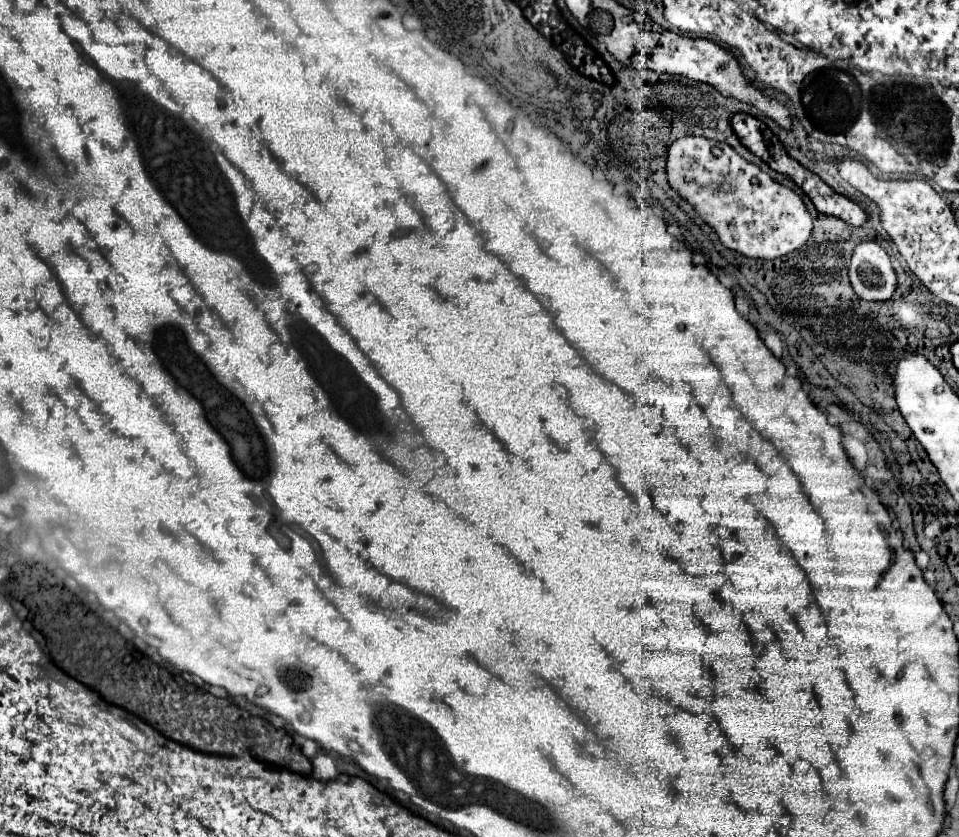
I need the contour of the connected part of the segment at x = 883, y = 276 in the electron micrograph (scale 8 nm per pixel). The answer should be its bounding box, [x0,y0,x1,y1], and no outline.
[848,243,896,301]

